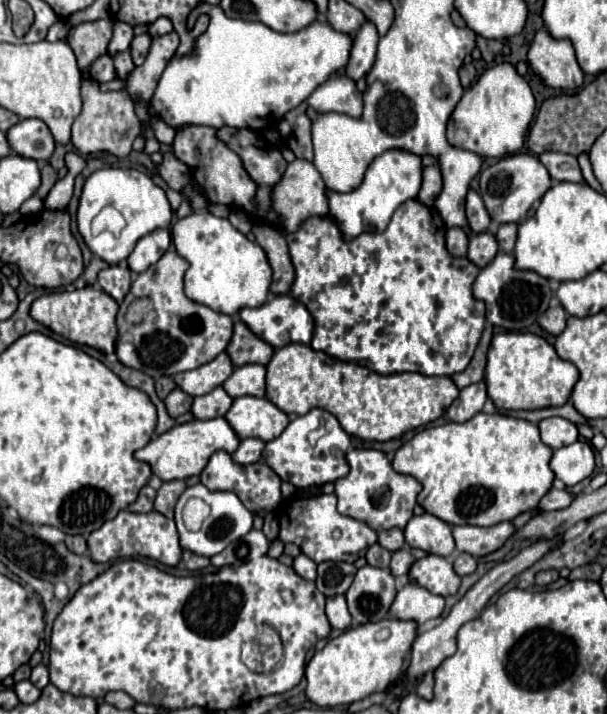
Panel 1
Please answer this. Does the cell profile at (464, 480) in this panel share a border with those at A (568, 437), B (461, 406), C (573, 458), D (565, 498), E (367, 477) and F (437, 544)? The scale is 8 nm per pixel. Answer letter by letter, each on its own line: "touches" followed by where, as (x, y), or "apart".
A: touches (542, 440)
B: touches (467, 419)
C: touches (550, 466)
D: touches (542, 497)
E: touches (407, 475)
F: touches (439, 518)

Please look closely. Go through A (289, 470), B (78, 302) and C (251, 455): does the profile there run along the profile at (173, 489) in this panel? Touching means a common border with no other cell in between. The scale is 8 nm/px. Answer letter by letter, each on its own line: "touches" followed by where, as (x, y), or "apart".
A: apart
B: apart
C: apart

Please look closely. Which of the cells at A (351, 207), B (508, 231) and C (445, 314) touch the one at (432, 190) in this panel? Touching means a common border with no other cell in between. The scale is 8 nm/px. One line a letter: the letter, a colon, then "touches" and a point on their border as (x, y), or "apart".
A: touches (420, 182)
B: apart
C: touches (424, 204)

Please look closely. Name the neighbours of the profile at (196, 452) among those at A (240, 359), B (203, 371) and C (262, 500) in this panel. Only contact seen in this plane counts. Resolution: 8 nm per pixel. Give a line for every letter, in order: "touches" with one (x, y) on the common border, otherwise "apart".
A: apart
B: apart
C: touches (210, 457)

